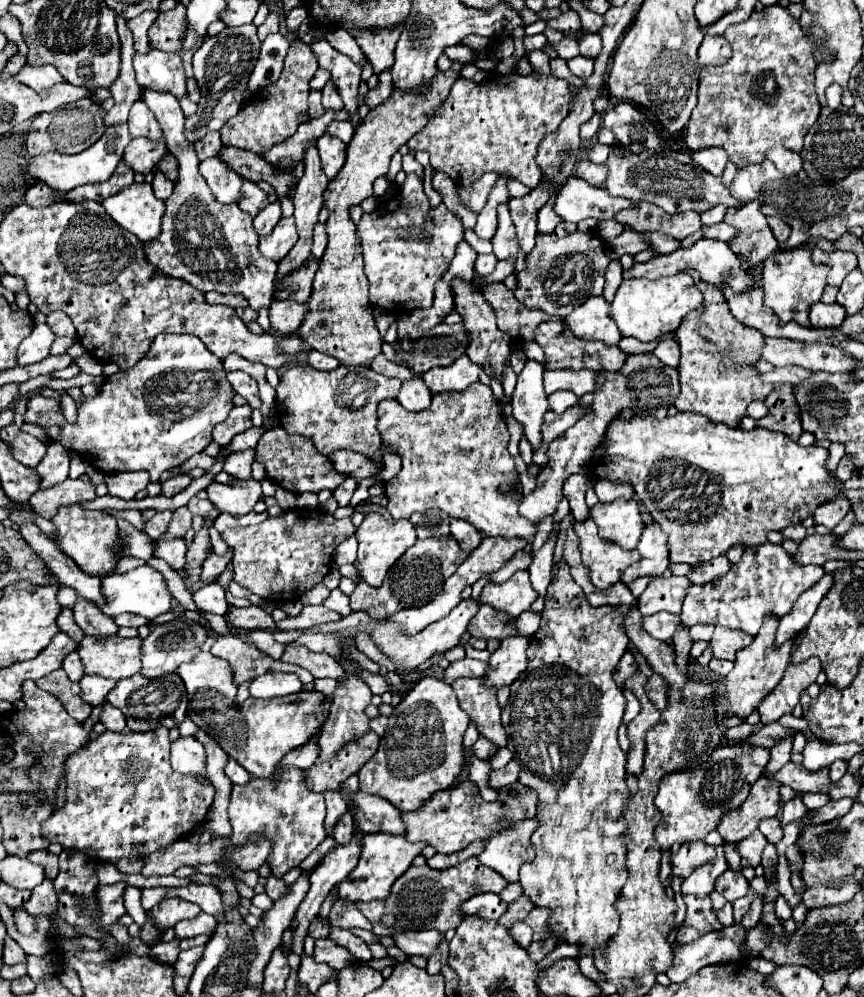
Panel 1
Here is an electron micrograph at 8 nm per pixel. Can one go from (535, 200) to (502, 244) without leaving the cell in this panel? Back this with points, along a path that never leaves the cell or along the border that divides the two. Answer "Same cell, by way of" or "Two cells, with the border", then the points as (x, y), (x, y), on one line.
Two cells, with the border (508, 204), (511, 221), (513, 221), (513, 225), (516, 229), (518, 248), (521, 248), (522, 254), (524, 254), (525, 257)

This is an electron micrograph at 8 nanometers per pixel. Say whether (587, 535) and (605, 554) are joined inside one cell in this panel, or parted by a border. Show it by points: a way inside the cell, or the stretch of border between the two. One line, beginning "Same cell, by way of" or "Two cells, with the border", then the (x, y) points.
Same cell, by way of (594, 548)

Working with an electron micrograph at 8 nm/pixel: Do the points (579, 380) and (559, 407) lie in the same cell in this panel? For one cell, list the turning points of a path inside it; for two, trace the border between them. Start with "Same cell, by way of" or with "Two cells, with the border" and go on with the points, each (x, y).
Two cells, with the border (548, 396), (552, 393), (555, 393), (556, 391), (569, 390), (573, 391), (573, 393), (575, 393), (575, 395), (577, 395), (577, 397), (579, 398)

